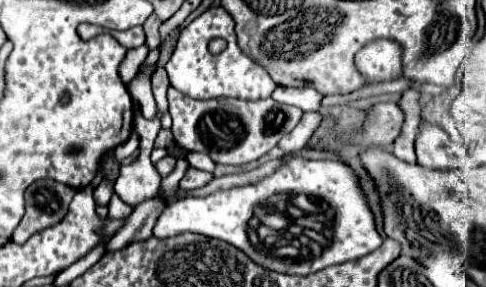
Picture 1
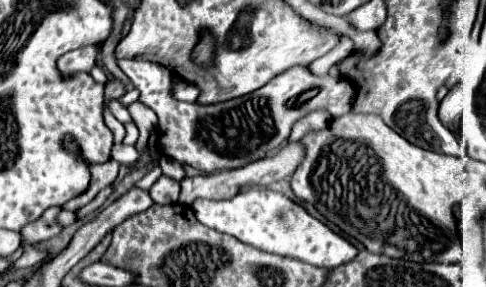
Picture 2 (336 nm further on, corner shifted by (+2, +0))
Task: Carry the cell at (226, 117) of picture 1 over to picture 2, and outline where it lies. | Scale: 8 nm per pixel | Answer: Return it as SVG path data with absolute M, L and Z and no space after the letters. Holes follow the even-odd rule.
M118 60L118 66L140 92L138 100L158 116L158 150L164 156L202 172L242 168L252 160L260 160L290 136L290 128L296 120L318 108L326 108L332 116L342 116L350 112L356 96L346 78L328 74L318 76L310 72L308 66L294 66L252 94L222 104L200 106L180 102L172 96L170 72L158 63Z

